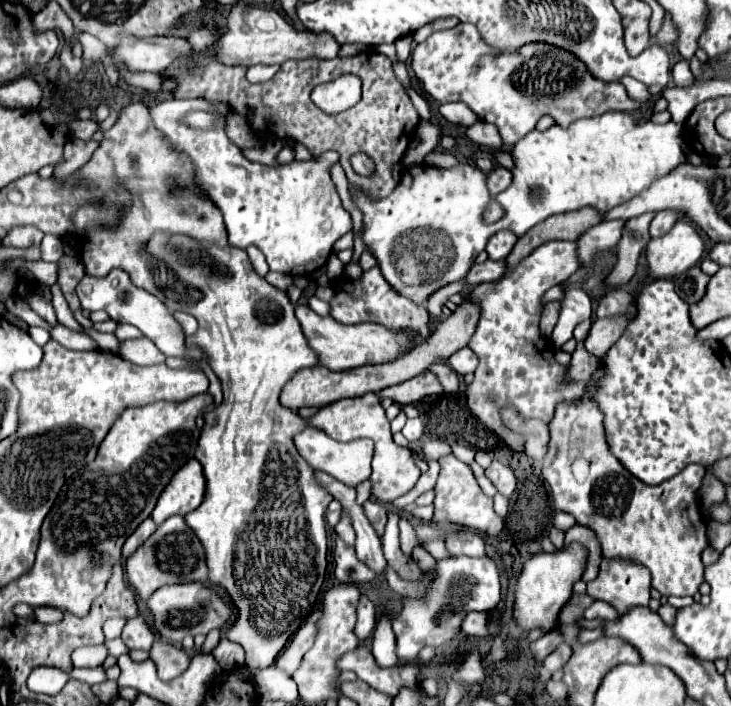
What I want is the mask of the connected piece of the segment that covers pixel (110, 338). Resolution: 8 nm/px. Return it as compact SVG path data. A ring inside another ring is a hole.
M93 328L85 329L84 331L97 342L100 349L111 352L118 351L119 341L114 334L101 333Z

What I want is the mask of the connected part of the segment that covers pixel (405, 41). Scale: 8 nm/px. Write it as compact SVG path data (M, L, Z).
M406 35L406 37L400 37L398 41L396 41L396 57L398 57L398 61L404 61L406 63L406 59L410 57L410 51L412 51L412 37L410 35Z

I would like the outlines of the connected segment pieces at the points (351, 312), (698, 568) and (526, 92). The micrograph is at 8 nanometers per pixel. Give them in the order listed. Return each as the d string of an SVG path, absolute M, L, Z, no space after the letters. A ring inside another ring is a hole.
M372 267L370 271L364 271L360 279L334 279L330 281L334 289L334 297L330 299L330 315L338 319L340 323L378 323L392 331L414 331L418 333L418 343L426 341L430 335L430 315L424 305L414 305L408 297L402 297L400 293L394 293L390 289L390 283L382 277L382 271Z
M578 399L572 403L560 403L556 407L554 419L550 421L552 439L542 467L542 477L552 487L556 509L574 515L580 525L594 529L602 543L606 559L628 557L636 563L646 565L652 573L652 587L658 589L664 597L696 595L698 587L704 583L704 565L700 555L708 547L706 523L702 521L702 513L696 499L706 469L700 465L688 465L676 477L660 485L646 485L638 481L632 473L628 473L620 465L620 461L616 461L614 455L608 451L602 419L604 417L592 399Z
M460 23L448 31L436 31L412 51L412 69L424 83L426 93L438 103L462 101L478 119L494 123L506 145L514 145L530 133L542 115L556 119L560 127L582 117L596 117L608 111L636 111L640 103L632 99L622 83L602 83L586 71L586 65L564 49L530 43L516 51L478 55L484 41L470 23Z

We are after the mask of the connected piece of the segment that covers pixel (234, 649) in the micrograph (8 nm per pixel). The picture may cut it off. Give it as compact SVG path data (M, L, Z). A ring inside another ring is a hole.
M226 637L218 643L218 647L212 651L212 655L224 671L230 671L230 669L244 665L244 649Z

